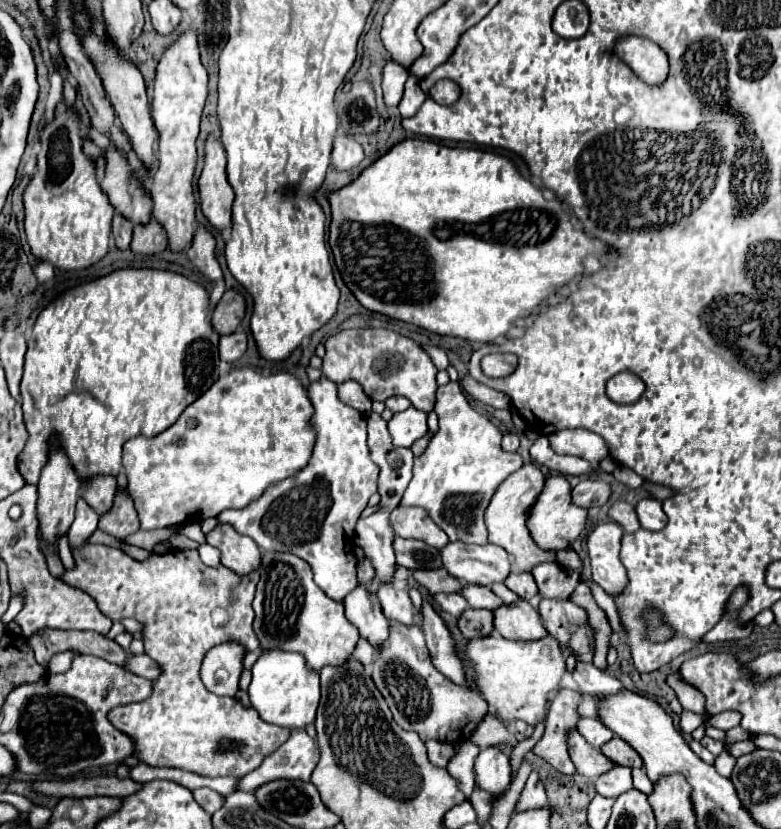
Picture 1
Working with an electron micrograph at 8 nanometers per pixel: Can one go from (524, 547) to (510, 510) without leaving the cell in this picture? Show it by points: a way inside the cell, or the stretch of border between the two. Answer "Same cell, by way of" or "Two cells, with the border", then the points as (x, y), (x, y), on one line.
Same cell, by way of (517, 529)

